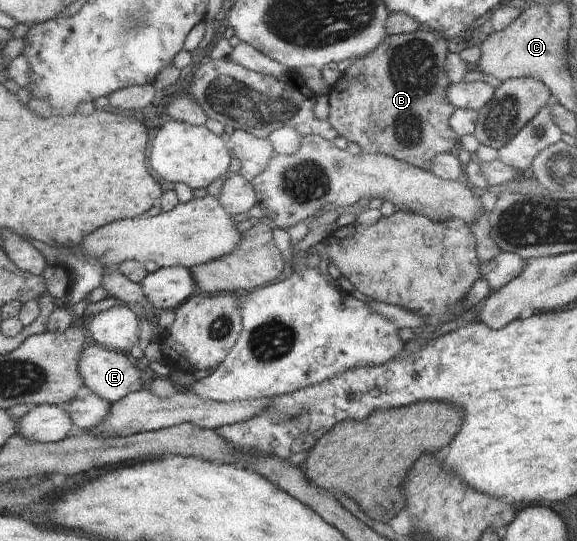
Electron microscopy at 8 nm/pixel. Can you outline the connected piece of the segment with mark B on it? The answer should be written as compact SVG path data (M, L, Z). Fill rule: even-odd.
M416 28L410 33L384 37L368 55L354 60L330 86L327 93L328 123L342 139L355 143L364 154L384 154L426 170L430 157L436 153L449 153L458 139L447 122L455 110L446 103L446 87L451 83L442 63L447 53L446 40L427 29Z

